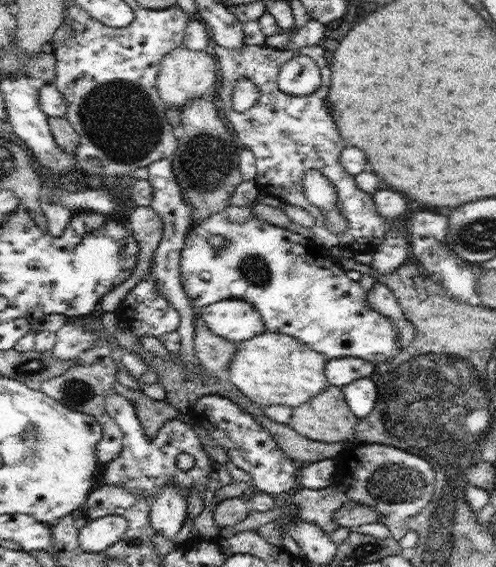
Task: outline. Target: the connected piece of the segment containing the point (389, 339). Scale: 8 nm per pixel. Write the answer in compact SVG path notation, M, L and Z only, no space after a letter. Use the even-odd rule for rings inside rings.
M228 205L220 212L197 222L187 232L181 250L179 273L185 294L196 311L220 300L242 299L258 311L267 331L301 340L329 360L355 357L378 364L399 354L402 349L398 346L398 328L380 312L370 310L366 302L367 289L361 282L351 280L346 275L339 259L332 258L329 250L318 245L313 238L306 238L293 230L258 218L251 209L252 205ZM216 235L226 239L221 248L216 248L209 241L211 236Z

